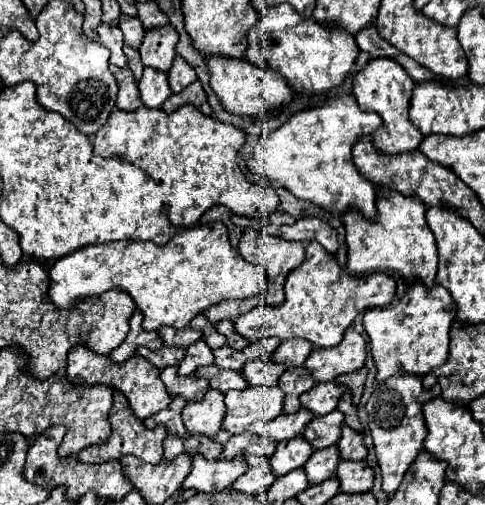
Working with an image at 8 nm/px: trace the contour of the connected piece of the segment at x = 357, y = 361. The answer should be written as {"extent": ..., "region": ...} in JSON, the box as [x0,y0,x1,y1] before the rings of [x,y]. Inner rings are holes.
{"extent":[304,329,366,383],"region":[[[348,329],[342,343],[332,349],[314,349],[304,367],[312,373],[316,383],[334,381],[342,373],[350,373],[364,367],[366,341],[354,329]]]}

